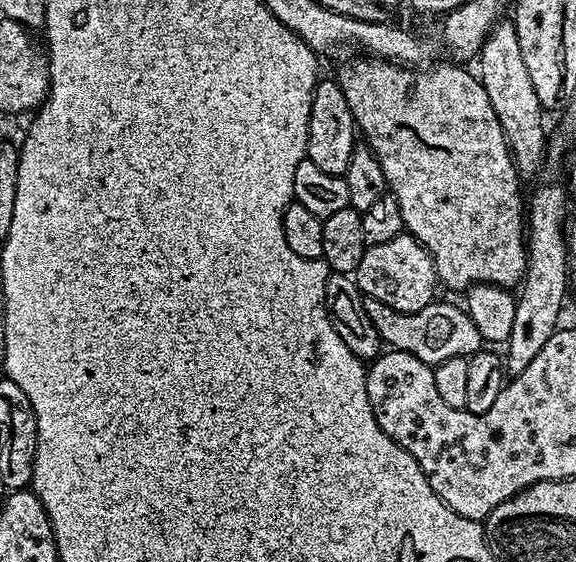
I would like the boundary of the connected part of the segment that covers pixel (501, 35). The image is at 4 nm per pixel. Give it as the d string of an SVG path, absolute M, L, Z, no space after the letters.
M513 23L495 24L478 51L477 64L477 75L484 90L488 90L488 99L492 102L492 110L496 110L496 118L500 118L500 126L504 130L504 138L510 147L510 156L514 159L519 177L536 175L538 167L543 167L544 164L548 131L542 125L544 109L540 98L536 98L528 66L524 66L524 54L520 54L520 42L516 38Z

